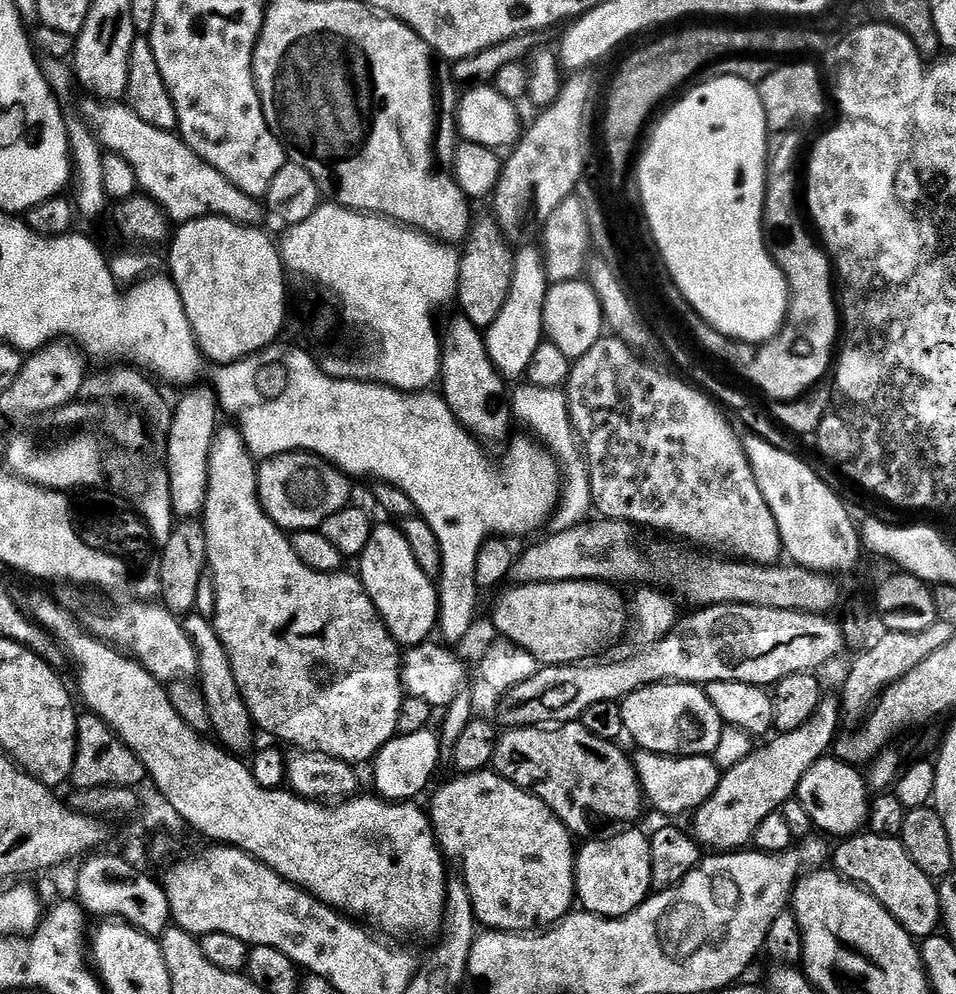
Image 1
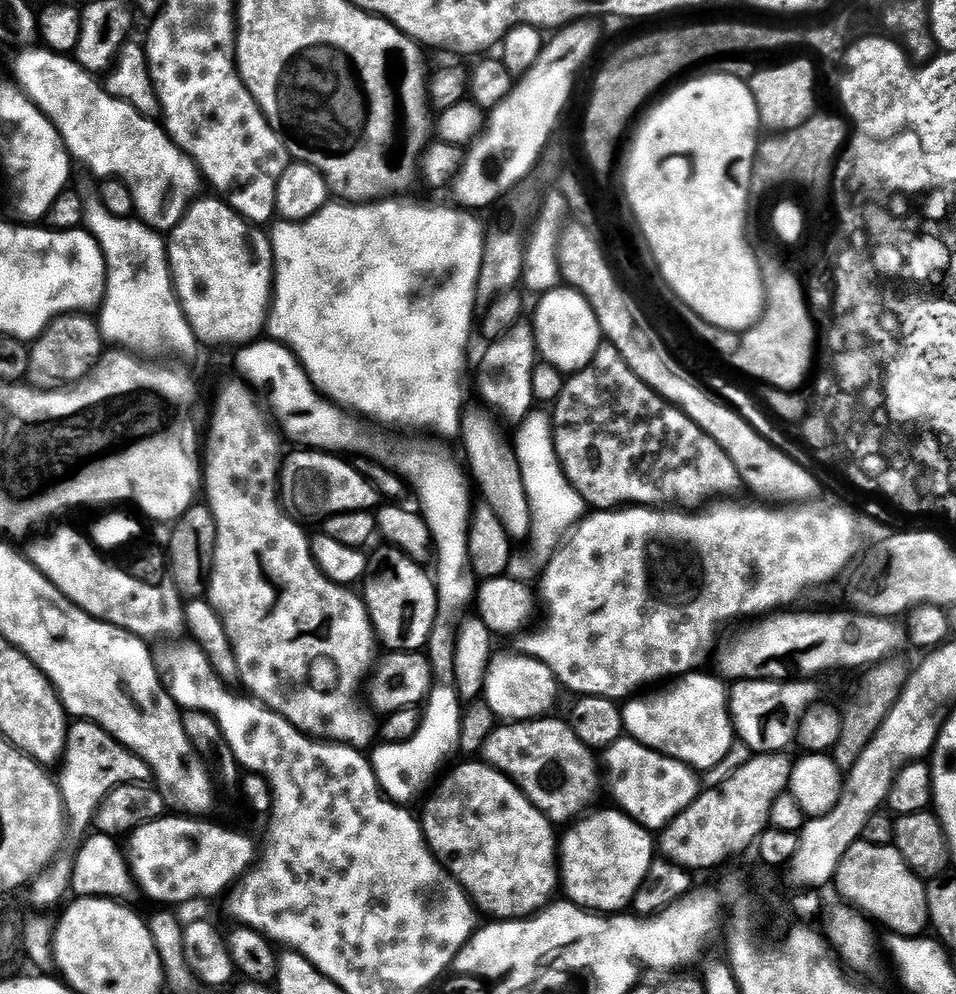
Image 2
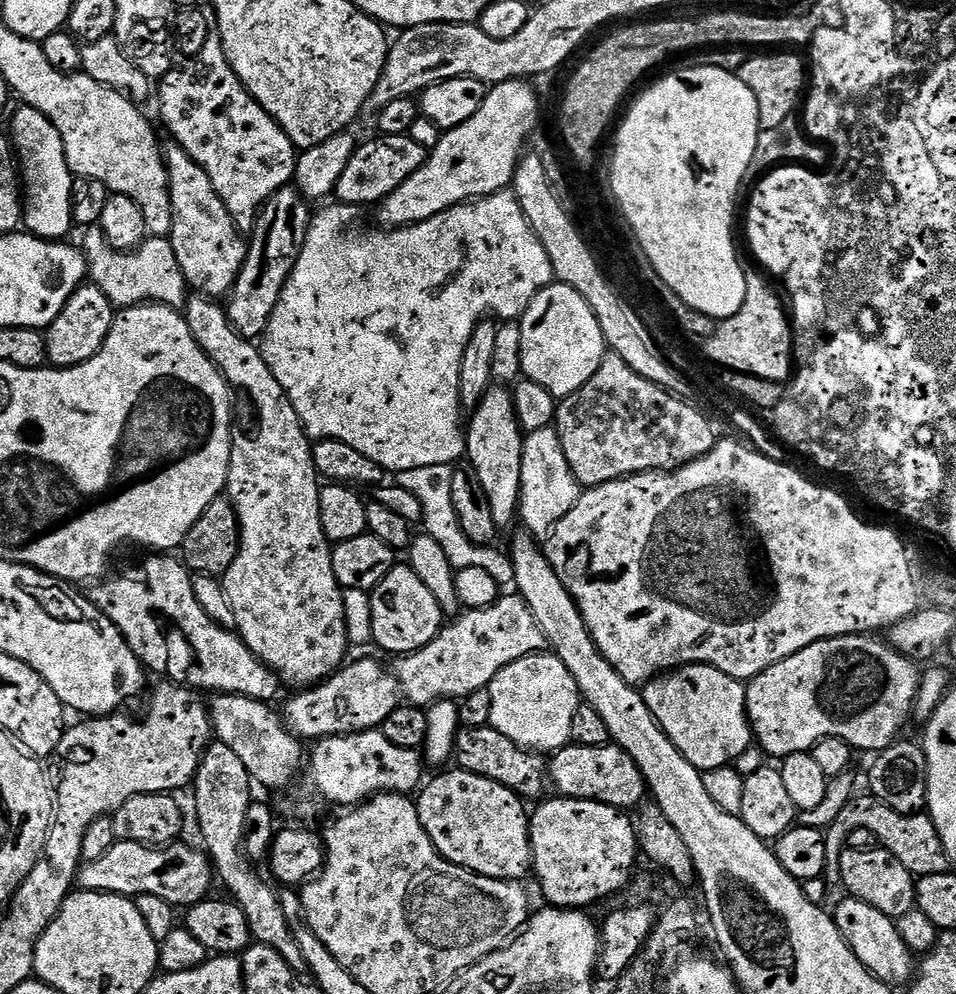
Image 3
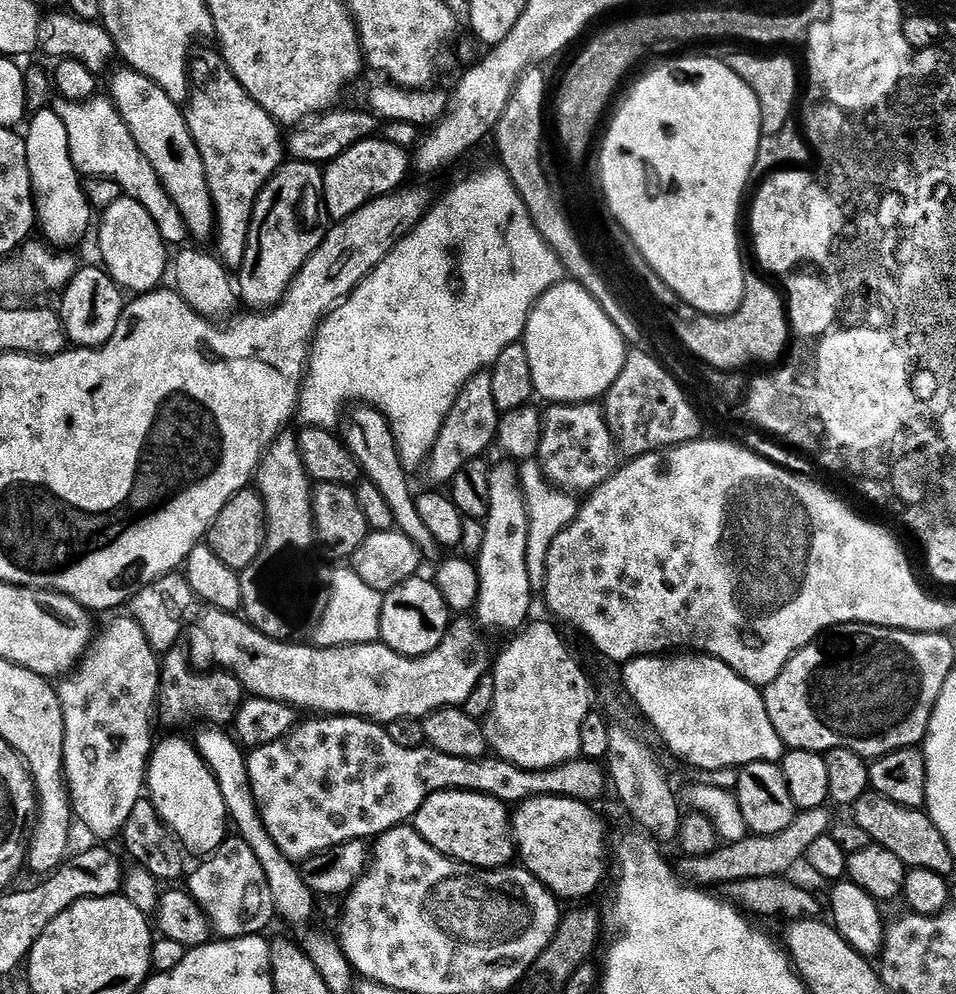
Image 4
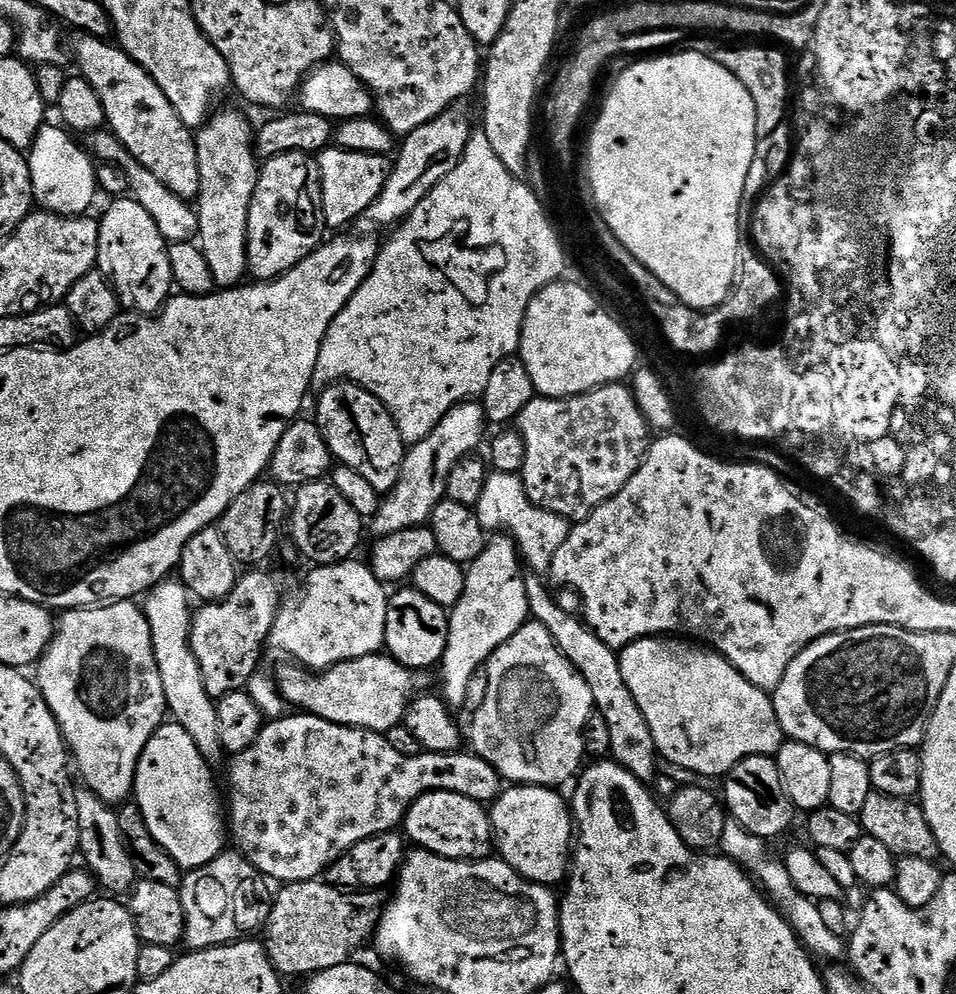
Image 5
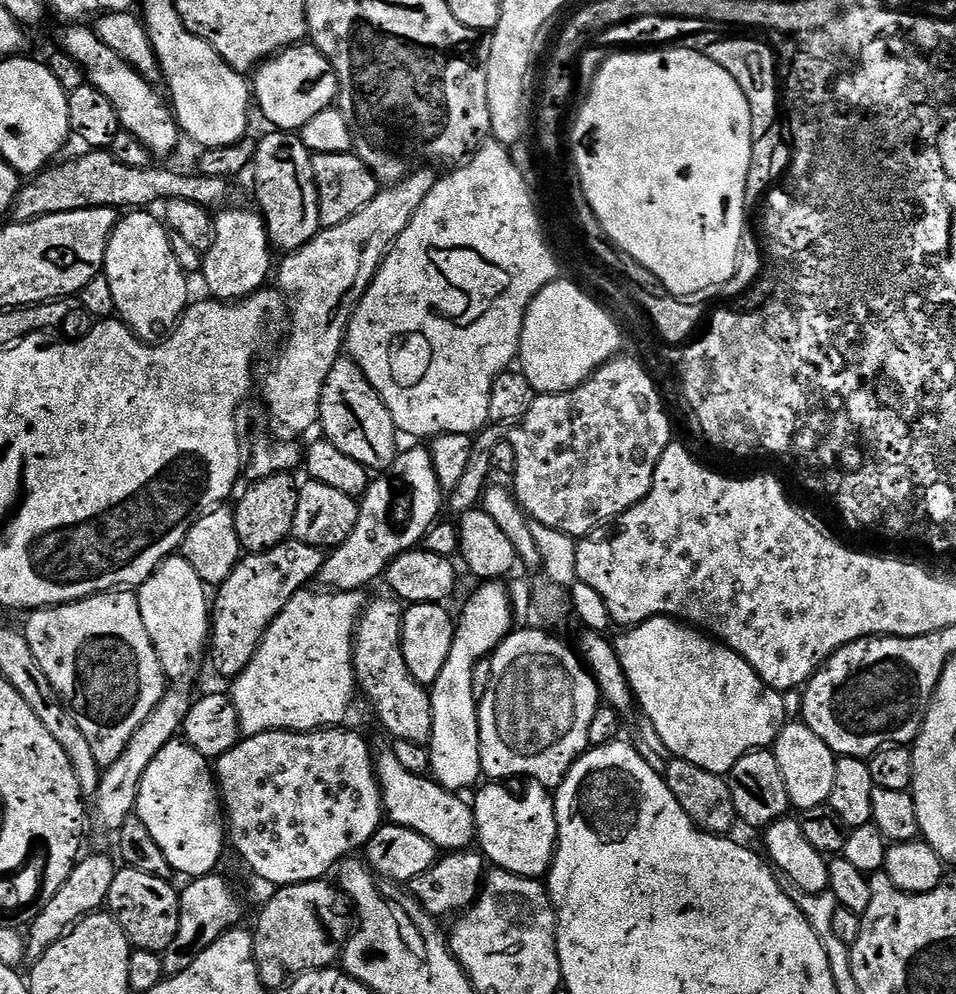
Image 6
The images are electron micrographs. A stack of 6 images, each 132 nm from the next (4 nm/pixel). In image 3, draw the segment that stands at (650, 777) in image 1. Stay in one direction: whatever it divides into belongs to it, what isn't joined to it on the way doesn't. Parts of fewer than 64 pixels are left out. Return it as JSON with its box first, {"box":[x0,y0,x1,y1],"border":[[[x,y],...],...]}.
{"box":[550,742,646,810],"border":[[[575,742],[561,748],[550,760],[550,784],[553,789],[557,788],[560,791],[557,793],[561,797],[569,800],[593,800],[621,810],[629,810],[628,808],[634,807],[643,796],[646,796],[644,776],[640,773],[634,758],[630,758],[630,754],[626,754],[611,742],[605,744],[602,748],[580,746]]]}

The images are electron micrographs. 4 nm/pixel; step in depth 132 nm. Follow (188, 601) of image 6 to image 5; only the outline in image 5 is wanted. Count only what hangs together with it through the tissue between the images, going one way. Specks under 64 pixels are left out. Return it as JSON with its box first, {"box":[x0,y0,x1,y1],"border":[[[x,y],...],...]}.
{"box":[142,578,222,766],"border":[[[168,578],[151,589],[147,593],[146,599],[148,601],[143,601],[142,607],[150,626],[152,649],[162,678],[162,690],[167,711],[170,713],[171,719],[190,734],[194,745],[208,763],[216,766],[220,756],[222,757],[220,727],[218,726],[216,704],[213,697],[206,694],[204,675],[200,669],[200,657],[196,655],[192,641],[194,608],[193,605],[188,605],[190,593],[179,579]]]}

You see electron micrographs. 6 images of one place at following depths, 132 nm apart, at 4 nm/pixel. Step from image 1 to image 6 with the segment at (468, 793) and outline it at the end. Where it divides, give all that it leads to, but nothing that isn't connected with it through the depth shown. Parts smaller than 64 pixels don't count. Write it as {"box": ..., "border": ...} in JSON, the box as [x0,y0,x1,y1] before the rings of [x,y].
{"box":[375,750,476,853],"border":[[[391,750],[375,757],[376,777],[380,780],[380,793],[384,799],[384,814],[391,823],[406,826],[414,834],[422,834],[438,850],[445,853],[463,852],[473,847],[476,840],[476,814],[463,795],[447,792],[428,776],[415,776],[398,763]]]}

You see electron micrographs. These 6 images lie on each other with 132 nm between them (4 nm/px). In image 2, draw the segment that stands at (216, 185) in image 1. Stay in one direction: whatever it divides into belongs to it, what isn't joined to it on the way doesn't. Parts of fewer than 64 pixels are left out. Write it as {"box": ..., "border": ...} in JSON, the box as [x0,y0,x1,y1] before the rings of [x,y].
{"box":[12,46,202,233],"border":[[[28,46],[17,52],[20,53],[12,64],[12,72],[16,75],[15,83],[56,127],[68,147],[69,157],[77,165],[85,164],[94,175],[100,176],[99,178],[121,180],[134,198],[135,215],[157,232],[171,233],[188,211],[189,204],[199,193],[196,191],[199,190],[200,184],[202,185],[200,170],[195,162],[174,143],[172,137],[153,117],[138,114],[134,106],[114,98],[104,89],[103,83],[93,73],[77,64],[71,55],[49,52],[43,46]]]}

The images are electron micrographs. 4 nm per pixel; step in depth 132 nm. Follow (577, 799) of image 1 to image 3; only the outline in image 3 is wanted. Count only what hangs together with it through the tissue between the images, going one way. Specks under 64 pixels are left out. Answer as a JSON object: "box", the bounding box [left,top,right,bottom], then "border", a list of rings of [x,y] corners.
{"box":[454,726,550,801],"border":[[[491,726],[483,728],[461,727],[456,733],[456,751],[454,760],[463,771],[478,774],[506,786],[510,791],[525,801],[539,801],[550,788],[550,764],[539,752],[530,752],[526,748],[519,748],[506,734],[498,734],[498,730]]]}

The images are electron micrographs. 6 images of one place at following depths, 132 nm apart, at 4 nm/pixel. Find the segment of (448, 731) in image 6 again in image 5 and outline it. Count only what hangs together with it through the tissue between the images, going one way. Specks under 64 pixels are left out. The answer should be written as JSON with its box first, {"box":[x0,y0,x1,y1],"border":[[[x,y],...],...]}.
{"box":[443,534,529,710],"border":[[[496,534],[485,543],[482,554],[467,565],[464,594],[450,609],[448,645],[444,651],[443,699],[449,708],[460,710],[466,702],[466,686],[478,669],[529,619],[528,598],[520,549],[508,534]]]}

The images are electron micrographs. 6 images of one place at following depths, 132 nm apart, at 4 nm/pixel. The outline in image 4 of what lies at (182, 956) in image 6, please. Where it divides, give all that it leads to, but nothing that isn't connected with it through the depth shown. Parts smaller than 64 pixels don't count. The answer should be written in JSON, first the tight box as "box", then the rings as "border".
{"box":[187,834,276,940],"border":[[[232,834],[221,842],[221,846],[212,855],[201,859],[200,865],[191,872],[187,877],[187,891],[198,902],[198,906],[202,906],[202,910],[206,914],[206,918],[212,923],[213,933],[217,937],[227,938],[228,940],[236,940],[240,936],[259,936],[265,930],[271,920],[276,916],[276,907],[274,906],[274,898],[270,894],[270,882],[266,882],[266,873],[262,870],[262,862],[258,862],[258,858],[254,855],[254,850],[250,850],[250,846],[246,846],[246,842],[238,834]]]}

